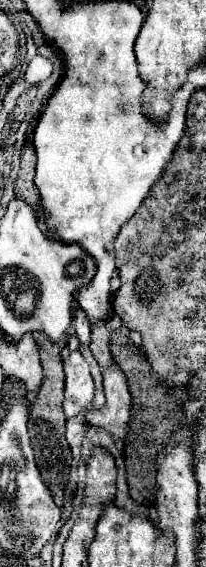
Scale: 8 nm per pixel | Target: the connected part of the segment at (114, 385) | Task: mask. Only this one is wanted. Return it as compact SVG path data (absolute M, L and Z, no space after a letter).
M110 364L102 372L102 376L104 376L106 404L100 410L86 412L88 424L108 430L114 438L124 438L130 420L130 392L126 376L118 364Z

